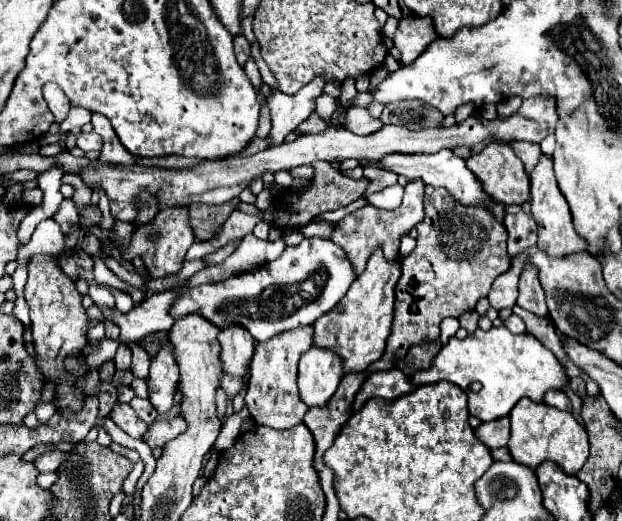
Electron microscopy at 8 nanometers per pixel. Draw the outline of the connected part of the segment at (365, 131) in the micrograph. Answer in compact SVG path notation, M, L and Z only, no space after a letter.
M351 107L345 115L345 129L349 129L355 135L369 135L371 131L377 131L381 125L383 123L379 119L373 119L363 107Z

